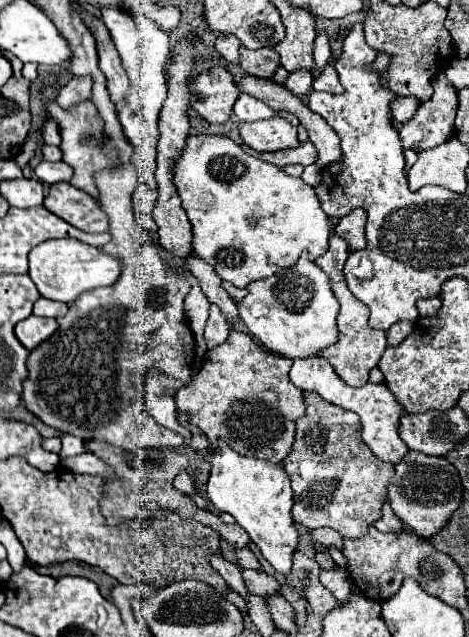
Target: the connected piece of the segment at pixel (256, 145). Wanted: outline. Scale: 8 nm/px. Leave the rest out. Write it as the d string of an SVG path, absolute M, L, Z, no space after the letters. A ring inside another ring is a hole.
M283 117L241 123L239 133L243 143L253 151L281 151L299 145L297 127L293 127Z

